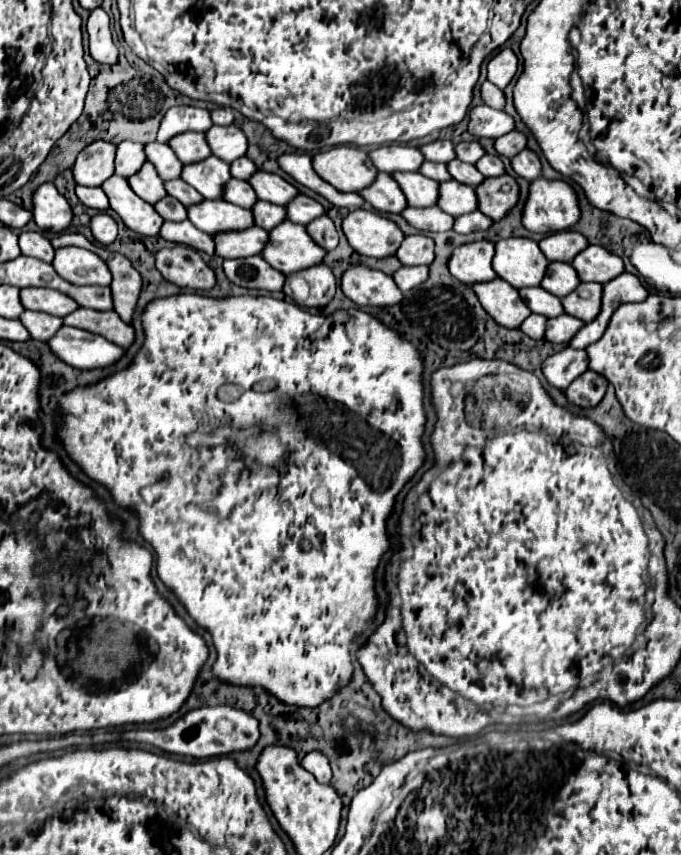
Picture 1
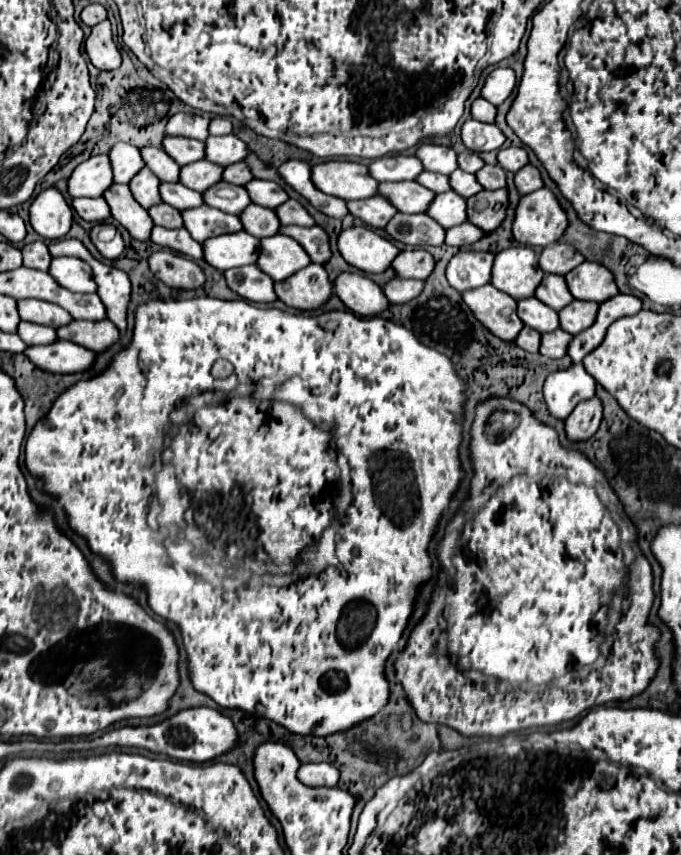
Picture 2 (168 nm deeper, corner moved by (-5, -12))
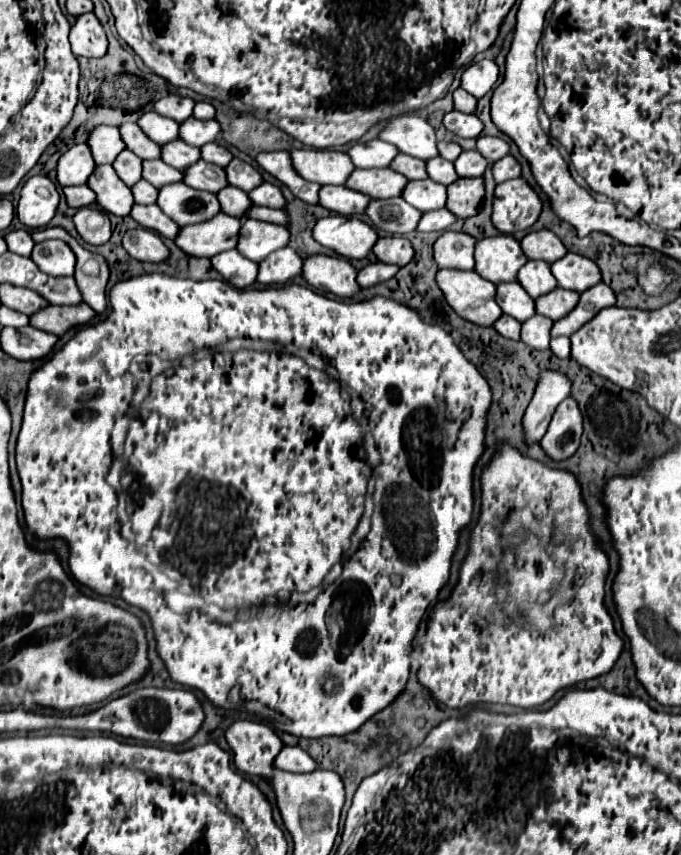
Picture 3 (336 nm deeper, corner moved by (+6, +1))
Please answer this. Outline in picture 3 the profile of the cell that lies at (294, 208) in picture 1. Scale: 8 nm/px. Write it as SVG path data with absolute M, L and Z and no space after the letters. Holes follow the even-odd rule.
M263 182L257 188L253 188L249 192L249 200L255 206L267 206L267 208L283 208L285 206L285 198L283 198L281 190L269 182Z

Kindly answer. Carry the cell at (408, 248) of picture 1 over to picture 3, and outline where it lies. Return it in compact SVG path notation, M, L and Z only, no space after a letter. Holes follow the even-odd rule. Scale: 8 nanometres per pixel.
M385 236L385 238L379 238L375 242L373 254L381 262L405 266L413 258L413 248L411 248L411 242L403 236Z

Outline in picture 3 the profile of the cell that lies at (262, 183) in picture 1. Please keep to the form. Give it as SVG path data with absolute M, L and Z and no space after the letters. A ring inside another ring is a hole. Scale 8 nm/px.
M233 158L227 166L225 166L225 172L227 172L227 180L231 186L237 186L245 192L253 190L255 184L261 184L263 178L261 174L247 162L239 160L239 158Z

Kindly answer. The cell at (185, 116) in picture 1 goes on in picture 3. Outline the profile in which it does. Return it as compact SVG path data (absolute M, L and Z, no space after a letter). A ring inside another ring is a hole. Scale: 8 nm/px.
M169 94L161 100L157 100L155 110L167 118L173 118L175 122L183 122L191 116L193 112L193 100L191 98L181 98L175 94Z

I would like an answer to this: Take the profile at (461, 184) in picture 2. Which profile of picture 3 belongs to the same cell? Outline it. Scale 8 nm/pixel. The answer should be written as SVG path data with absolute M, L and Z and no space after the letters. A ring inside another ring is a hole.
M435 156L433 160L427 160L427 174L431 180L443 184L443 186L449 186L457 180L457 172L455 172L455 166L449 162L449 160L443 160L441 156Z

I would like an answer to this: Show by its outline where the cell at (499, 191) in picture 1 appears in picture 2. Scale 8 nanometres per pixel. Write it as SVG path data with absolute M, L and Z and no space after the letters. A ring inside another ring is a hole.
M480 191L474 197L466 199L468 203L468 221L480 227L484 233L492 233L500 227L506 217L508 207L508 191Z

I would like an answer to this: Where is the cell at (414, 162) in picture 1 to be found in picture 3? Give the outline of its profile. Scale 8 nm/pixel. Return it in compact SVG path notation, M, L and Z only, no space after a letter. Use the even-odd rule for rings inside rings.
M369 140L369 142L357 142L353 144L347 154L355 168L385 168L391 164L391 160L397 156L397 148L383 140Z

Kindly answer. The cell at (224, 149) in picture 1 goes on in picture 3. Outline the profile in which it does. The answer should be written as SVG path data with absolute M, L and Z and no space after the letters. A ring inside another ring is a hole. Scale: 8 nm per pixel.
M189 116L189 120L185 120L179 128L181 128L179 138L197 148L217 140L217 134L221 132L221 126L217 120L197 120L195 116Z

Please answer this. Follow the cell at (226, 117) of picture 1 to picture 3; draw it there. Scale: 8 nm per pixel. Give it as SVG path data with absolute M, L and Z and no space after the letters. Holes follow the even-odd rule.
M197 102L195 104L195 110L193 110L193 116L199 118L199 120L209 120L215 116L215 108L209 104L209 102Z

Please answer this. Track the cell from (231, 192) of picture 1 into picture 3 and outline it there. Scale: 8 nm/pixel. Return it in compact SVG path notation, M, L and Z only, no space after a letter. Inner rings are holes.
M197 160L197 164L191 164L183 172L183 182L187 186L191 186L191 188L207 190L207 192L217 194L221 188L225 188L227 176L225 176L225 170L223 168L213 166L213 164L207 164L205 160Z

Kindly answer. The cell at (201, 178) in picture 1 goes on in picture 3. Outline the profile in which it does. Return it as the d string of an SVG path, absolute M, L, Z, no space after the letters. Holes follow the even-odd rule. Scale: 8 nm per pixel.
M181 138L177 140L171 140L169 144L163 144L161 146L161 160L177 170L185 170L189 168L191 164L195 164L197 160L201 158L199 150L185 144Z

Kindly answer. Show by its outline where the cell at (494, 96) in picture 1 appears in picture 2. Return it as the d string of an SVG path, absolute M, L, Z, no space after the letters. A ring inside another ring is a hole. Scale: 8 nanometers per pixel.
M478 97L472 103L472 117L482 121L482 123L494 123L496 121L496 113L498 113L498 109L490 101L486 101L484 97Z

